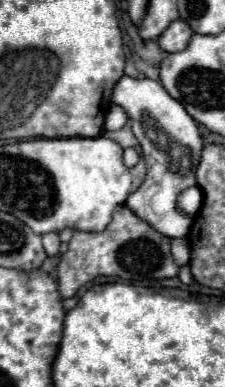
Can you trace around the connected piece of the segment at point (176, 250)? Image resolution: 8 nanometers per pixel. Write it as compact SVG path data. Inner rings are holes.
M173 238L171 248L173 248L173 258L177 260L179 266L185 266L191 262L191 246L187 238Z

